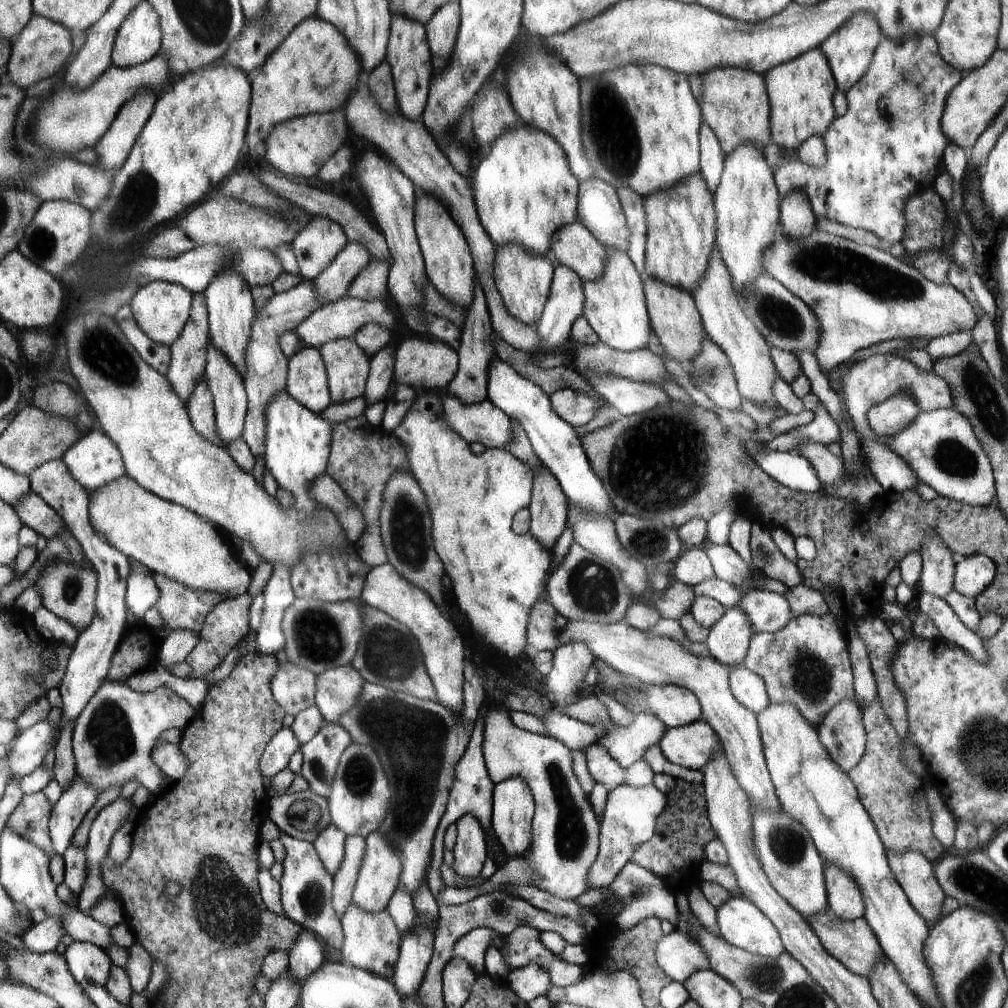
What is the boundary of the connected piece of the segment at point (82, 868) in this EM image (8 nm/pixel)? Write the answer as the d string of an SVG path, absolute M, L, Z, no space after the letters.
M88 843L85 846L72 844L70 850L64 854L66 860L66 879L65 884L72 888L72 900L66 903L68 908L72 910L79 909L79 899L86 888L86 880L88 880Z

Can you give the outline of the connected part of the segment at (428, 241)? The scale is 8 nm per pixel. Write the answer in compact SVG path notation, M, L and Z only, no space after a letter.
M417 191L415 205L415 231L419 238L420 250L424 262L427 262L427 276L437 292L444 294L444 298L468 307L475 294L475 266L470 256L471 250L466 246L467 240L454 224L454 219L440 204L440 200L432 194Z

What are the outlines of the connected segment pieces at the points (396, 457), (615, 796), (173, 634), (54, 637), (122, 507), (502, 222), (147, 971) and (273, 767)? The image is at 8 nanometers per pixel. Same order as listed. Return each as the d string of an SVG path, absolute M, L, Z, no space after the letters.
M346 423L334 427L334 440L331 442L331 455L326 475L334 479L343 492L360 508L368 524L378 522L378 512L382 508L382 492L396 470L408 470L406 450L400 440L380 427L366 425L358 430L350 430Z
M624 784L609 790L607 804L601 817L604 821L600 834L600 853L589 871L591 888L608 888L620 870L633 858L635 851L655 836L655 823L666 806L667 796L654 786L632 787Z
M192 628L170 630L170 637L160 649L161 664L166 670L172 670L176 664L187 662L190 654L198 647L201 633Z
M44 606L35 613L34 623L49 641L58 642L62 646L76 647L83 633L72 622L60 618L60 616L57 616L52 610L48 610Z
M124 476L117 482L108 484L100 490L92 493L91 516L101 538L110 545L119 549L123 554L144 564L154 574L164 574L166 578L172 578L176 582L182 582L184 586L192 590L206 590L212 594L222 594L229 598L240 598L248 593L251 572L244 564L242 556L236 554L236 544L229 533L221 531L216 525L198 515L195 511L176 502L160 498L160 496L140 486L134 478Z
M514 128L498 136L490 147L490 153L478 162L476 182L474 182L473 198L480 223L488 237L496 246L518 242L530 254L550 256L552 236L562 226L572 224L576 220L576 194L579 194L574 172L571 170L567 152L546 132L538 128Z
M137 941L129 949L130 962L128 962L128 966L126 966L126 972L130 974L132 988L134 988L136 993L147 994L155 968L154 958L152 958L152 954Z
M284 727L272 738L260 758L259 774L273 780L290 762L291 756L301 750L302 744L291 727Z

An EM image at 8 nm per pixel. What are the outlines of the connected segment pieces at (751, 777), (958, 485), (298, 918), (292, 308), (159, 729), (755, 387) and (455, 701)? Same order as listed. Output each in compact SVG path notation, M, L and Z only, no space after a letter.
M567 621L566 626L560 630L560 646L570 642L584 642L595 659L636 681L675 684L691 690L702 703L702 719L715 729L720 739L721 752L726 756L734 779L752 807L756 810L780 807L774 782L767 770L758 715L735 698L730 687L730 673L722 663L715 659L694 656L676 640L642 632L626 621L610 624Z
M954 407L922 411L908 428L889 438L889 448L916 472L919 482L932 488L939 497L974 507L991 505L995 498L991 463L974 434L971 420Z
M284 831L280 832L280 838L282 838L282 846L286 850L280 880L280 902L282 902L284 914L291 922L312 930L324 945L330 944L332 948L340 950L344 938L340 924L341 918L336 916L336 912L332 908L332 874L326 872L312 843L293 838Z
M303 279L302 282L290 291L273 294L272 298L266 302L262 314L256 311L256 318L252 324L252 335L248 340L248 374L245 377L245 384L248 392L248 419L246 427L246 440L248 448L252 450L254 457L264 459L264 442L266 442L266 408L270 400L278 394L284 392L286 387L286 376L288 373L288 362L286 356L280 349L280 336L284 332L294 331L294 328L303 322L312 312L323 307L322 302L318 302L318 296L314 292L314 282Z
M107 680L76 724L74 748L78 775L100 792L113 786L123 788L134 781L146 787L155 797L166 793L169 788L164 787L164 778L167 775L154 762L152 752L166 730L177 728L184 732L197 713L186 698L170 688L140 693L127 683Z
M718 246L712 250L707 273L704 274L700 285L692 294L696 307L699 308L699 314L702 316L707 337L722 348L724 354L731 360L731 366L735 370L738 380L739 394L744 398L750 398L754 404L760 404L760 406L777 406L772 386L781 377L772 362L770 347L764 340L763 334L760 334L759 330L752 326L744 314L743 308L739 305L731 271L728 270L727 263L724 262Z
M386 563L370 568L364 578L364 591L362 601L373 608L382 610L385 614L394 618L400 624L404 624L412 632L419 642L420 652L424 657L424 666L436 686L438 703L441 704L443 713L457 713L463 701L464 662L468 658L464 656L464 642L452 622L442 614L440 608L430 600L428 594L424 594L414 584L398 576L398 572Z

